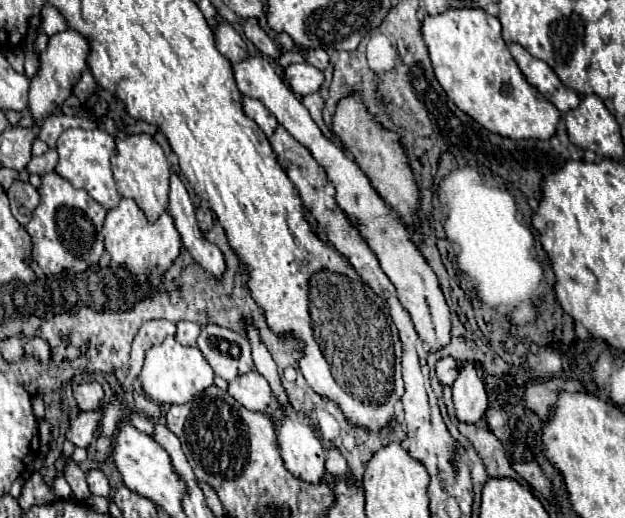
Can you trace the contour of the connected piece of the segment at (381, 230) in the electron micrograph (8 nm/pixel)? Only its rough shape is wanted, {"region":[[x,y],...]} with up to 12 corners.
{"region":[[264,57],[234,65],[312,153],[428,351],[450,343],[438,277],[398,215]]}

